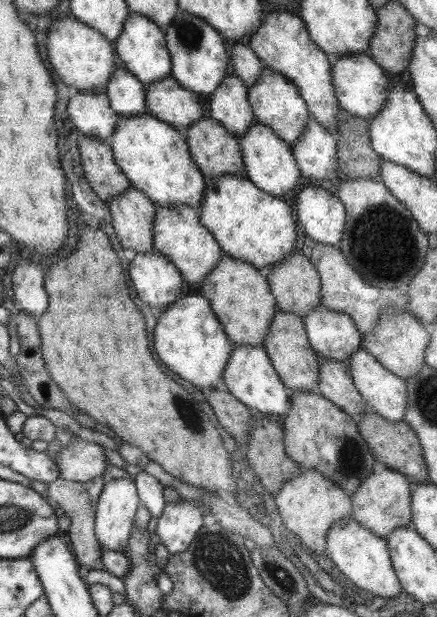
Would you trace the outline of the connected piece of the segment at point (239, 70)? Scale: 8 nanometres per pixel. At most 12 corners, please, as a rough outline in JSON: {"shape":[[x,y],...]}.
{"shape":[[244,42],[231,43],[231,73],[251,87],[263,64]]}

